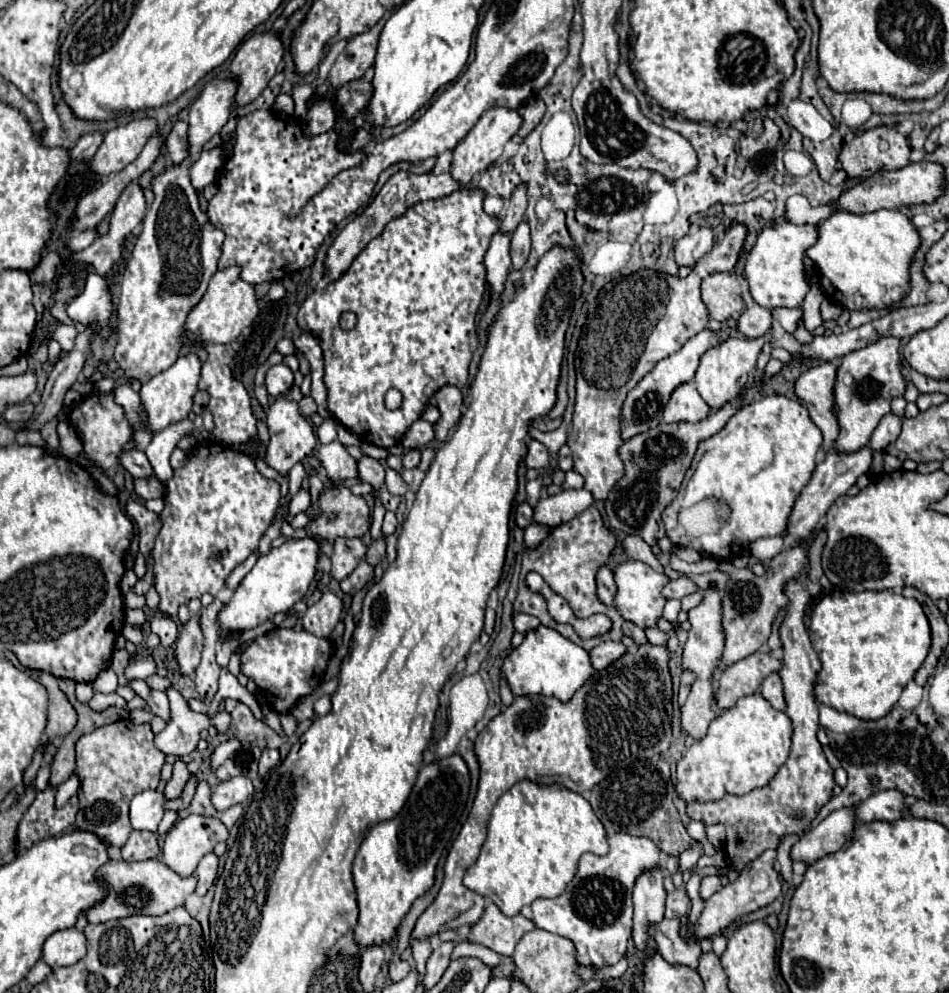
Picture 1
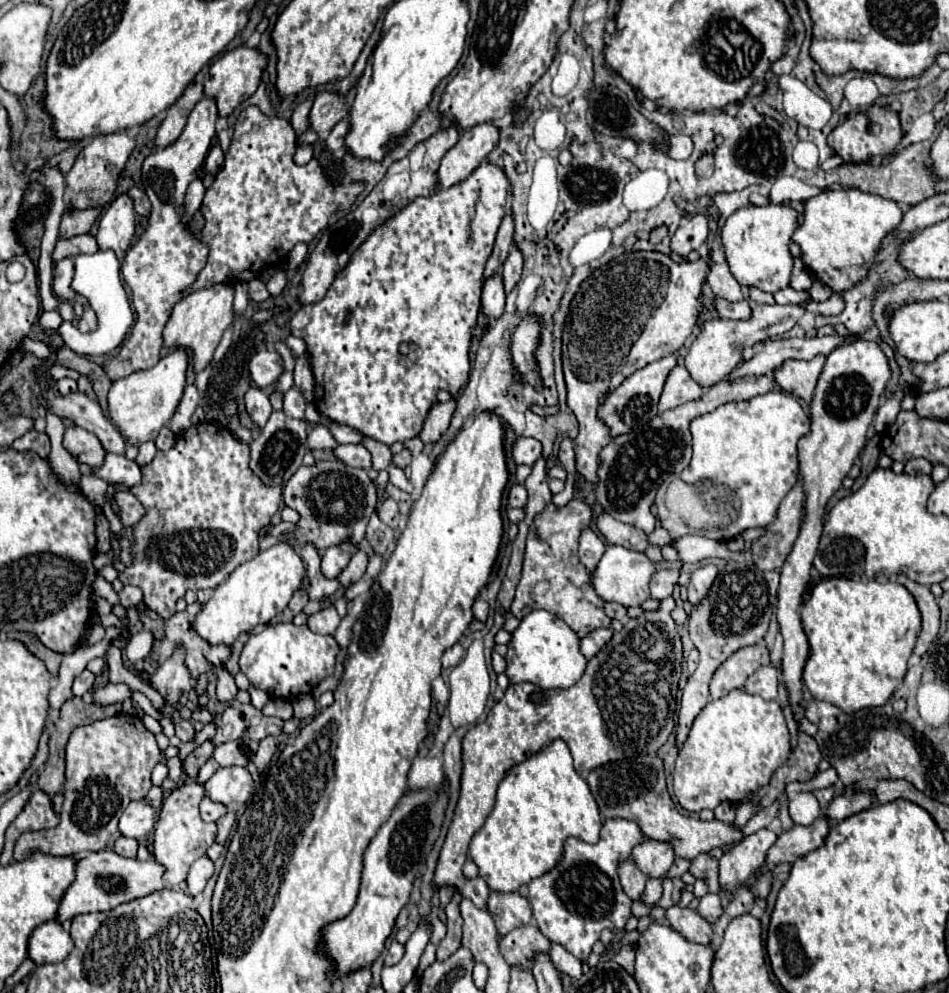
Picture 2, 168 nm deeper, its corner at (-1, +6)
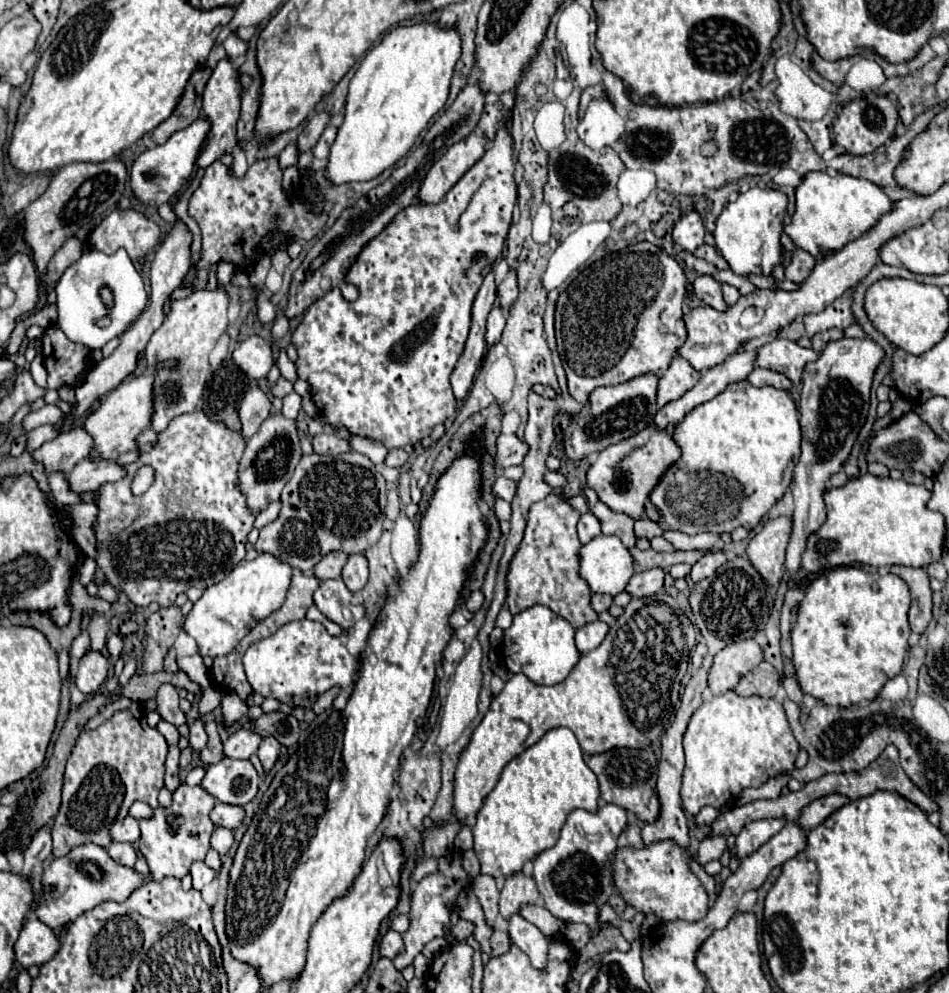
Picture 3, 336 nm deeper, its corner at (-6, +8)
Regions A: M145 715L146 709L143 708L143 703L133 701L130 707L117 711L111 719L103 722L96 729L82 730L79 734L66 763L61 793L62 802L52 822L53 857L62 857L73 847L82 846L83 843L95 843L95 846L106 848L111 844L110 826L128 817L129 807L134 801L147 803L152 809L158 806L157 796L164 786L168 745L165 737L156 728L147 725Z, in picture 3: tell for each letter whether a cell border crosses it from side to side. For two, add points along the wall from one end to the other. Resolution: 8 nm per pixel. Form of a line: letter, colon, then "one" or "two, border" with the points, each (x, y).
A: one

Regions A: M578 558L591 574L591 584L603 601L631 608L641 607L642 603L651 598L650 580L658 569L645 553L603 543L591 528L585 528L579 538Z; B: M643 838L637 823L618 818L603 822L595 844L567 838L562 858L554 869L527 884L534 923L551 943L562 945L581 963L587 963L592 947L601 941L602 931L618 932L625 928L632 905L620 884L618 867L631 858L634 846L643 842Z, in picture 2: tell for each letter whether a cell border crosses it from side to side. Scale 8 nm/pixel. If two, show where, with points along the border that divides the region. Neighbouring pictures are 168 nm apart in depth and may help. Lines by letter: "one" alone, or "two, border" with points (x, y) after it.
A: two, border (607, 544), (599, 559), (592, 574)
B: one

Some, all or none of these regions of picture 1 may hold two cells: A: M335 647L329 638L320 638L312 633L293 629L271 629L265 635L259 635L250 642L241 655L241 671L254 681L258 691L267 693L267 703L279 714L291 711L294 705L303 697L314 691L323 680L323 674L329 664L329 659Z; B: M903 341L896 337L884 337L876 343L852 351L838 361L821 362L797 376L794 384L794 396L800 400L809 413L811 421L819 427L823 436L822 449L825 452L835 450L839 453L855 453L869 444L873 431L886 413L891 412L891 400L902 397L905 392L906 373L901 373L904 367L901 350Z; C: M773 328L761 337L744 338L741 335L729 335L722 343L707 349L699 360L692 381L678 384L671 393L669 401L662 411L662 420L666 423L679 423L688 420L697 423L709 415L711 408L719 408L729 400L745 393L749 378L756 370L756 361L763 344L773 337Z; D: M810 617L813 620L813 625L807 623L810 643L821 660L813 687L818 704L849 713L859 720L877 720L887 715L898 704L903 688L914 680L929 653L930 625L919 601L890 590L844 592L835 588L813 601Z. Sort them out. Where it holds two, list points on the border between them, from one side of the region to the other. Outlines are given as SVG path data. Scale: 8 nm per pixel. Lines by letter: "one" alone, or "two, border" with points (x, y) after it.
A: one
B: two, border (837, 363), (832, 387), (833, 413), (837, 424), (837, 435), (832, 442), (832, 449)
C: two, border (692, 380), (698, 394), (710, 408)
D: one

